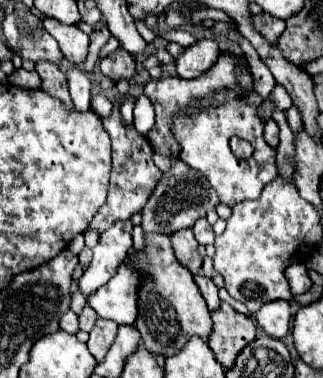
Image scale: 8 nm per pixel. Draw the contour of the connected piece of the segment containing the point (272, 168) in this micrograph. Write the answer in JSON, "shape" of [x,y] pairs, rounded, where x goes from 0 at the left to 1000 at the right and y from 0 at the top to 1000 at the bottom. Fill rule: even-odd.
{"shape":[[[734,177],[734,220],[740,220],[740,246],[728,257],[703,257],[703,235],[690,241],[672,241],[666,251],[647,251],[641,262],[616,262],[616,272],[604,272],[598,283],[573,288],[573,294],[554,294],[542,299],[529,315],[529,336],[536,336],[536,357],[548,368],[548,378],[560,384],[560,405],[554,405],[554,421],[573,426],[585,442],[610,447],[616,458],[635,463],[635,474],[653,484],[653,495],[672,505],[672,521],[678,521],[678,537],[690,542],[709,542],[721,548],[728,537],[740,532],[759,532],[759,526],[796,526],[808,516],[808,500],[845,479],[858,468],[858,437],[851,437],[851,394],[833,389],[814,368],[814,336],[820,336],[820,320],[814,310],[802,304],[802,283],[777,283],[777,278],[752,278],[752,257],[765,257],[771,246],[789,241],[789,214],[783,214],[783,198],[771,188],[759,188],[752,177]],[[721,357],[740,357],[752,368],[765,368],[783,389],[789,389],[789,405],[771,415],[771,421],[734,421],[715,394],[709,394],[709,368]]]}

